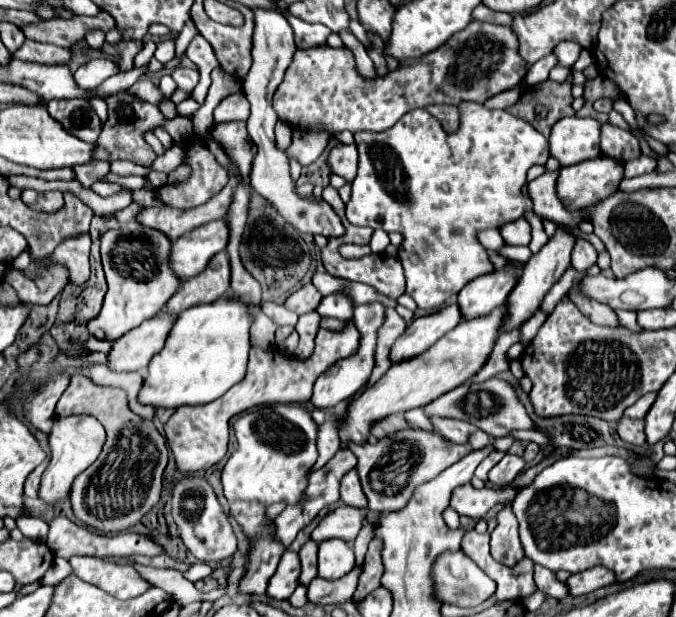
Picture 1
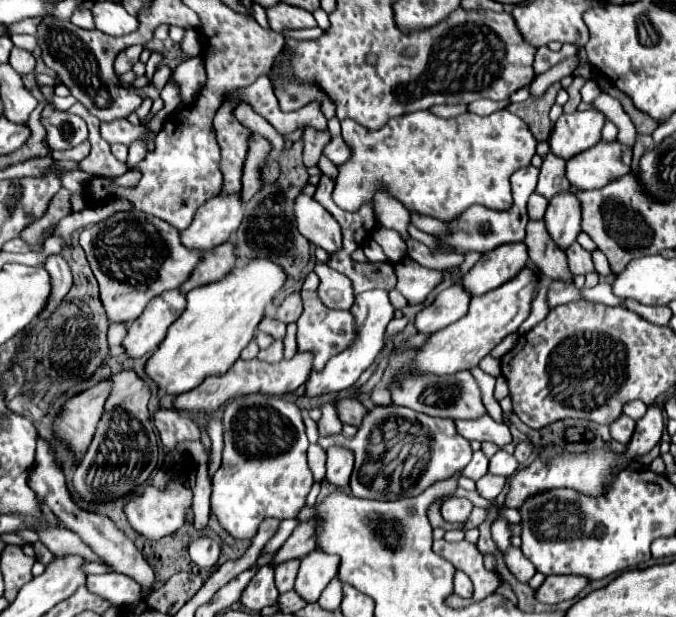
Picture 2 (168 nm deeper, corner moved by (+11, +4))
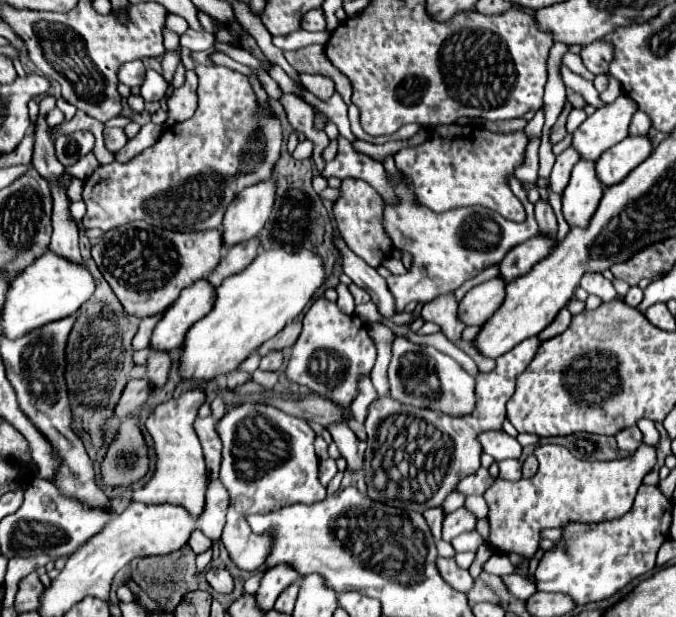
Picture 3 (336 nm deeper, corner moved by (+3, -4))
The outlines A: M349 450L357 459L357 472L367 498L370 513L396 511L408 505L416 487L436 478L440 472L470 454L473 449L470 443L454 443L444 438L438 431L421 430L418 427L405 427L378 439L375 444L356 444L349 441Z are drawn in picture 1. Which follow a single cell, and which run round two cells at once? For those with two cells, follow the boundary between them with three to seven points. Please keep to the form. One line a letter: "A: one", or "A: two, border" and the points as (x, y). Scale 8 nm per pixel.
A: one

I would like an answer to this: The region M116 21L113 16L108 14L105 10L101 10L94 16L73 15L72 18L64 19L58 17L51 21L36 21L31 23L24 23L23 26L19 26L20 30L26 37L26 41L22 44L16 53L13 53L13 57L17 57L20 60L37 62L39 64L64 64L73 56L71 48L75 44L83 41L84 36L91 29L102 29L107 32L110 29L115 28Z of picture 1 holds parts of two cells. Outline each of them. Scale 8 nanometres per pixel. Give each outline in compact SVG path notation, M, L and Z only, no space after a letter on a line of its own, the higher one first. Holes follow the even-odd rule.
M105 10L94 16L73 15L72 18L58 17L51 21L36 21L19 26L27 40L35 40L71 49L83 41L91 29L102 29L107 32L115 28L116 21Z
M26 40L12 56L39 64L64 64L73 56L73 51L49 43Z

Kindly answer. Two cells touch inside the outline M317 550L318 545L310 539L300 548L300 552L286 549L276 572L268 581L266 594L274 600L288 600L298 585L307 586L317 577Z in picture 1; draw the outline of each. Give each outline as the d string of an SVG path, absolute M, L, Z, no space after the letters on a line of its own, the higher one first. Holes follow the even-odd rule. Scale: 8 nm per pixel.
M308 539L300 548L300 552L297 552L301 565L301 572L297 577L299 585L307 586L314 577L317 577L317 550L316 542Z
M286 549L280 557L279 564L276 567L270 581L266 594L274 600L288 600L296 590L299 583L297 577L301 572L300 557L298 553Z

